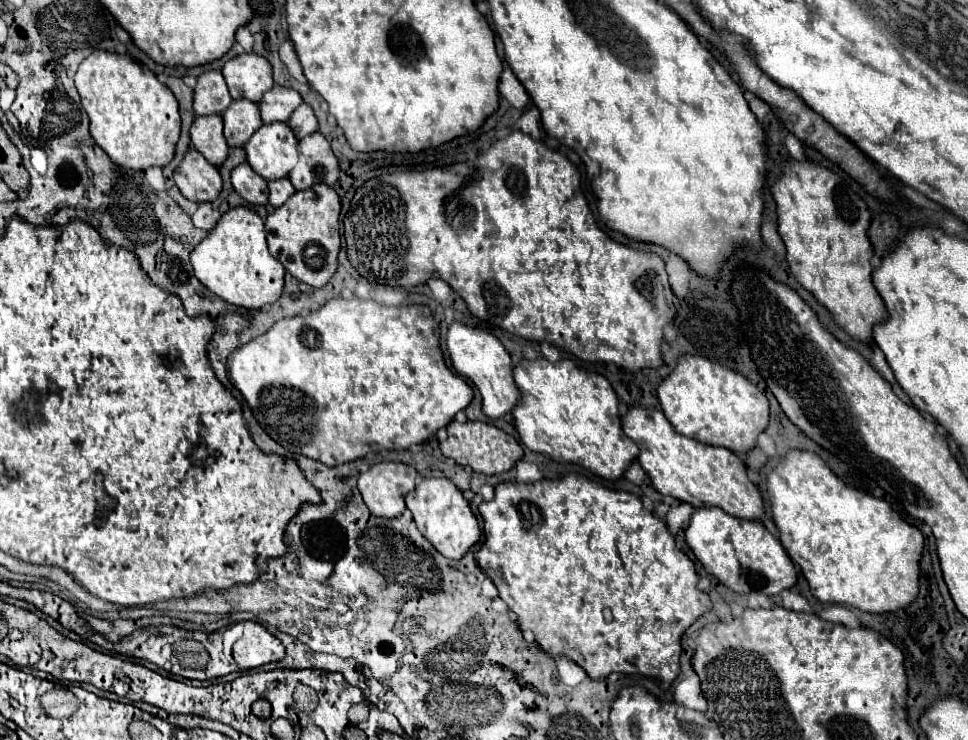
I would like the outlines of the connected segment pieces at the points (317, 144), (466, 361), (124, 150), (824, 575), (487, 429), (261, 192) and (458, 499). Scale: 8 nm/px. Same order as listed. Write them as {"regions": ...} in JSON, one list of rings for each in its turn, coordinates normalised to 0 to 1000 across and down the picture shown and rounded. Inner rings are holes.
{"regions":[[[[324,180],[312,188],[308,204],[310,204],[310,218],[300,234],[300,245],[308,258],[320,255],[326,247],[343,253],[349,245],[351,239],[349,215],[345,212],[341,193],[333,180]]],[[[467,436],[463,445],[463,477],[467,496],[473,507],[486,512],[498,531],[498,555],[506,566],[519,566],[531,555],[535,547],[537,526],[531,520],[529,504],[529,485],[521,466],[500,445],[481,442],[477,436]]],[[[97,69],[81,91],[79,120],[93,158],[93,182],[120,223],[151,231],[153,226],[171,226],[180,215],[186,185],[184,136],[155,93],[151,99],[132,74]]],[[[824,607],[814,609],[795,639],[793,669],[800,707],[806,715],[806,734],[816,755],[826,764],[839,804],[849,815],[878,818],[895,828],[917,828],[928,826],[946,809],[955,726],[950,715],[938,709],[913,674],[876,658],[843,612]]],[[[467,569],[463,574],[463,591],[455,599],[455,607],[461,618],[469,620],[473,628],[477,631],[486,631],[492,639],[500,639],[500,642],[514,642],[514,639],[523,639],[531,631],[531,626],[535,620],[539,620],[539,604],[537,599],[523,588],[519,580],[506,574],[506,572],[498,572],[498,569]]],[[[250,220],[240,231],[240,250],[252,272],[260,277],[277,277],[277,245],[264,236],[256,220]]],[[[434,647],[430,661],[419,669],[419,685],[426,691],[432,718],[448,736],[452,747],[463,755],[477,755],[479,747],[496,731],[496,709],[486,688],[486,680],[463,647]]]]}

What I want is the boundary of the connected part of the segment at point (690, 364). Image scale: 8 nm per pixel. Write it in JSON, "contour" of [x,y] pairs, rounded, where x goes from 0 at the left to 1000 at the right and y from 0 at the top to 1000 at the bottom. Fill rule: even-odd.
{"contour":[[[702,482],[698,499],[682,518],[680,539],[688,566],[700,585],[760,612],[779,607],[783,588],[793,577],[795,545],[791,534],[764,504],[727,482]]]}

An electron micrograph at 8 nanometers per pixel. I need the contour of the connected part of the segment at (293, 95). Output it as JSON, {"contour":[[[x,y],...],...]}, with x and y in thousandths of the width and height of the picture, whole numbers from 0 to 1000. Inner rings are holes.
{"contour":[[[283,115],[279,123],[275,123],[275,128],[271,131],[267,145],[271,153],[271,164],[277,169],[277,166],[285,166],[285,164],[298,164],[302,150],[310,139],[312,139],[312,131],[308,123]]]}

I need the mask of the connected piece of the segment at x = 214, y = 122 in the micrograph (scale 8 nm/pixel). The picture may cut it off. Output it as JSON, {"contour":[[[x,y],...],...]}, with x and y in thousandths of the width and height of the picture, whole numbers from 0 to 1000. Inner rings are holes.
{"contour":[[[225,155],[202,158],[196,174],[198,199],[205,201],[223,226],[227,226],[236,212],[236,196],[229,182],[229,174],[231,174],[231,166],[229,166],[229,158]]]}

